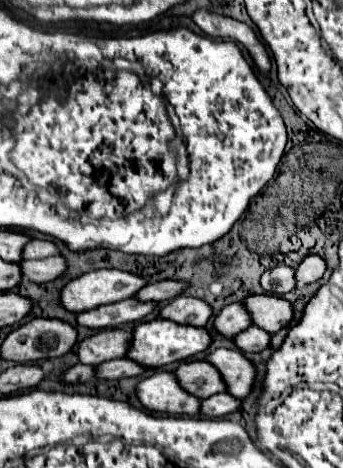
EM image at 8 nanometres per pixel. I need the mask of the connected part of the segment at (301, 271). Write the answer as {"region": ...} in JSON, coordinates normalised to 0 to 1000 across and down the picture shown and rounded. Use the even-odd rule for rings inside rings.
{"region":[[[892,547],[857,577],[857,598],[863,611],[886,611],[886,607],[910,607],[921,598],[939,594],[950,577],[950,560],[927,547]]]}

